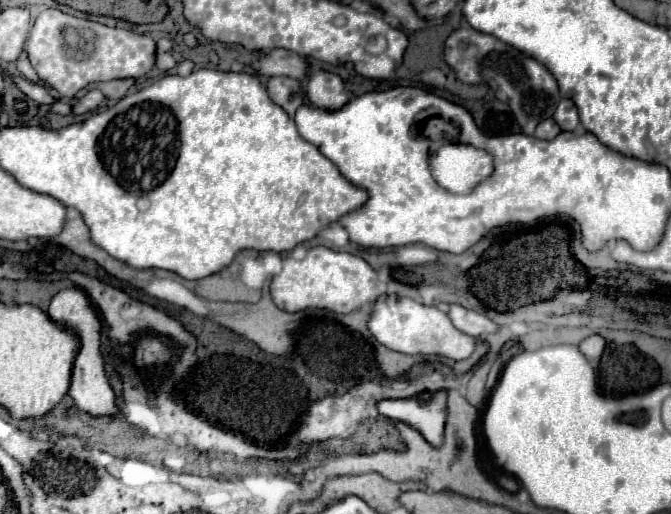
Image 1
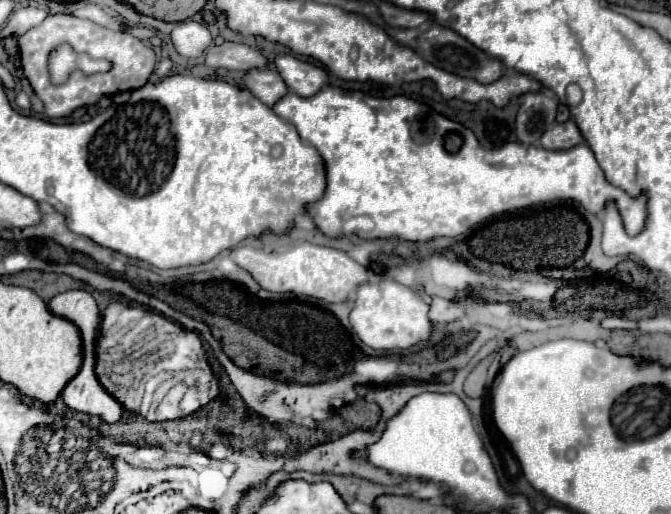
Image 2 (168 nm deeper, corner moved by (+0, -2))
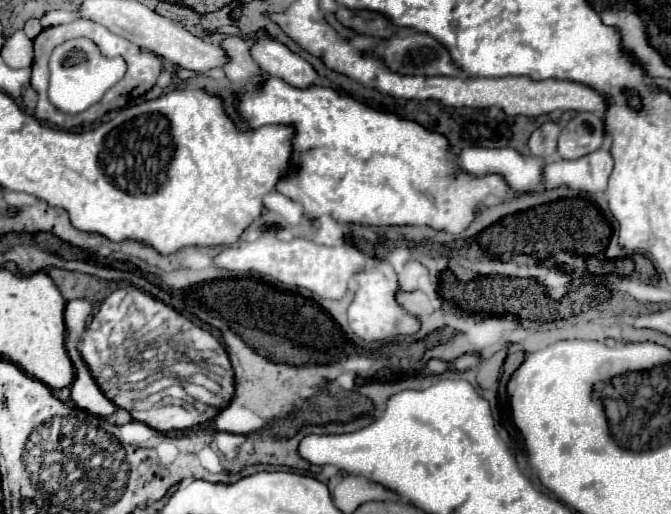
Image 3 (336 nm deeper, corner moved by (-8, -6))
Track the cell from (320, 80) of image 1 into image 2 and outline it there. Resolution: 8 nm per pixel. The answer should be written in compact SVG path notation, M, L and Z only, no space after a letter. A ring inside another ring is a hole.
M278 53L274 57L274 65L278 75L286 81L288 89L298 93L300 97L312 97L328 83L328 75L324 69L286 53Z

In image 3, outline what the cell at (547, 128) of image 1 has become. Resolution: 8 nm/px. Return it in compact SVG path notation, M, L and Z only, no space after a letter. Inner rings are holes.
M578 113L560 133L558 155L578 159L596 151L604 143L604 121L598 113Z

